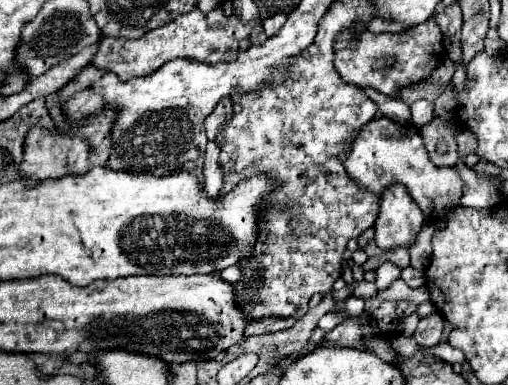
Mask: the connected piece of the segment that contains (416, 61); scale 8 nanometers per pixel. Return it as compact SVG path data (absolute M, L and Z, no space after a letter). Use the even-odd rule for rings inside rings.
M434 18L426 20L422 26L414 26L414 28L406 30L402 34L390 34L390 32L374 34L370 30L362 30L360 34L356 34L354 28L348 28L344 32L340 32L338 38L334 40L334 52L336 52L334 66L346 82L356 84L360 88L370 86L392 98L400 88L426 80L432 74L432 70L444 60L444 54L446 54L444 46L442 46L442 30L438 28ZM388 54L396 56L396 64L390 68L374 70L372 64L378 58L384 58Z

